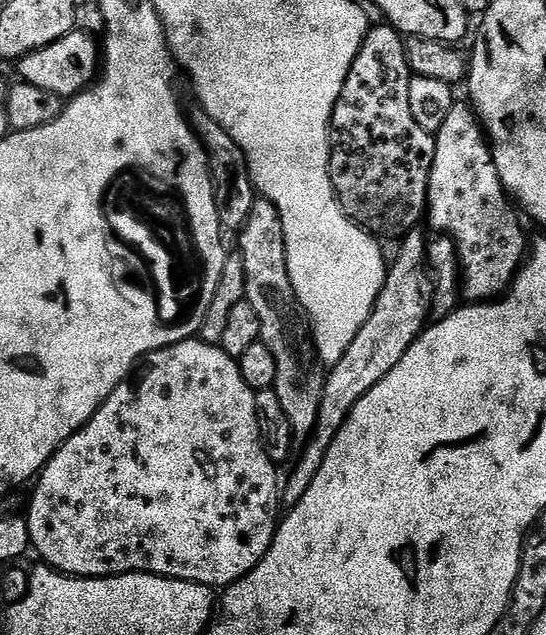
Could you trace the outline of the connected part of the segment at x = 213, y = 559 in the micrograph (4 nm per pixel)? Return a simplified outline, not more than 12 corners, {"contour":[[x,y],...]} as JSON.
{"contour":[[147,353],[24,513],[72,577],[229,587],[280,524],[237,360]]}

